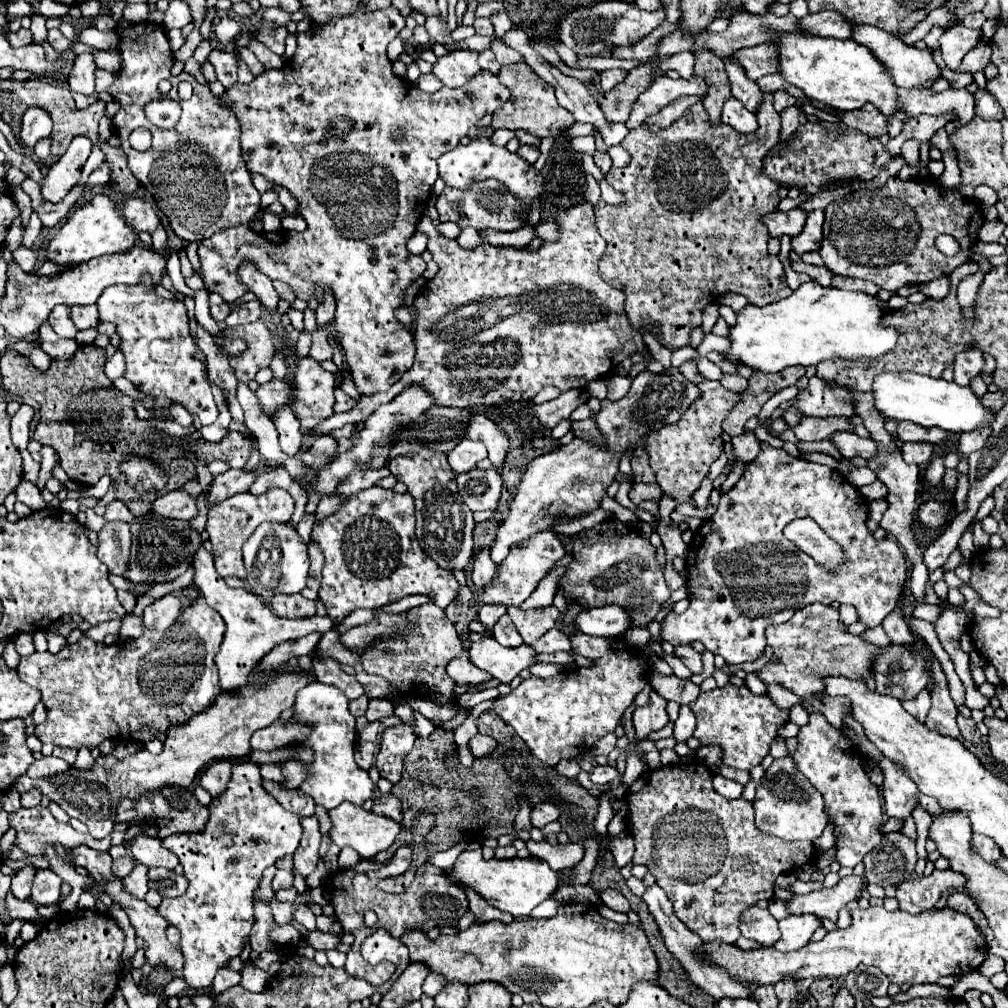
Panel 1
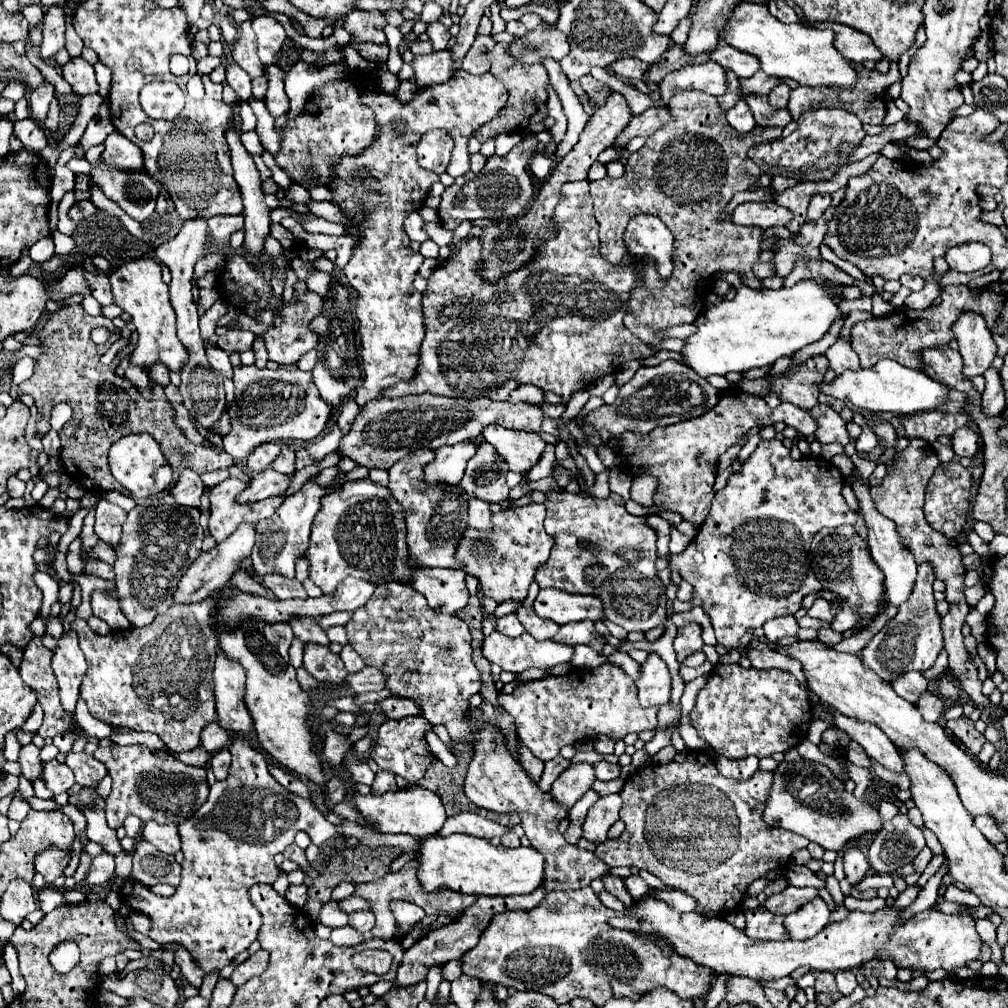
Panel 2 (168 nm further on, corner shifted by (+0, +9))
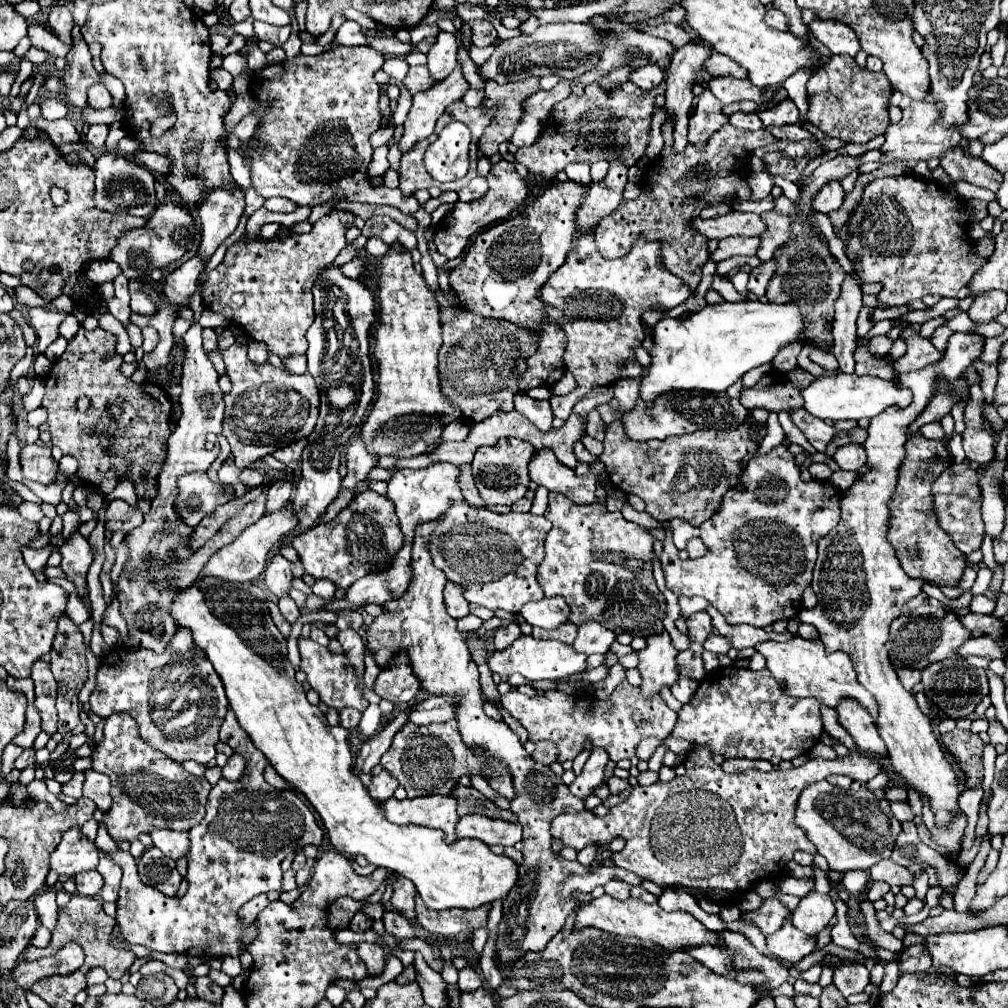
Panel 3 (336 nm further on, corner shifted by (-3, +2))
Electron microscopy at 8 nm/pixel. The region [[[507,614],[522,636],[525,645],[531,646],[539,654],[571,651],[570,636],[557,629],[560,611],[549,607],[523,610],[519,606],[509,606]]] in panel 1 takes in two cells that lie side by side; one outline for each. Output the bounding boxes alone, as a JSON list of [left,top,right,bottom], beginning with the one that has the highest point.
[[507,605,561,646],[531,627,572,654]]

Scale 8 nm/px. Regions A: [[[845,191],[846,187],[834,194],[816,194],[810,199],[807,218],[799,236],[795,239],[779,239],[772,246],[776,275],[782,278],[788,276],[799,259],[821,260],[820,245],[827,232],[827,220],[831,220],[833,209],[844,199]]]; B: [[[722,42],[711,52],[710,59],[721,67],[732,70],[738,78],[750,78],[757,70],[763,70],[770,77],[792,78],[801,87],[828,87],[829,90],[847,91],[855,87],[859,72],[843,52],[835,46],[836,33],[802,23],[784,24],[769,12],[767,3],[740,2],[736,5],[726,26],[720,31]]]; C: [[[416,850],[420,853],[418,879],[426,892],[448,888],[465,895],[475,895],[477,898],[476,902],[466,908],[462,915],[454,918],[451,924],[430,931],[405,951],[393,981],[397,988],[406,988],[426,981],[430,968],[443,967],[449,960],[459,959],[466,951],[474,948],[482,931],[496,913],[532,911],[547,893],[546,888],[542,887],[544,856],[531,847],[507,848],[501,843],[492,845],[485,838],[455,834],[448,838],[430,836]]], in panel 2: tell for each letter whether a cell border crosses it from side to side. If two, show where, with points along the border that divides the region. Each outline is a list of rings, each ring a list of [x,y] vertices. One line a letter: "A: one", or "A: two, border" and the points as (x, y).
A: two, border (831, 195), (831, 203), (825, 212), (815, 222), (805, 223)
B: two, border (722, 42), (727, 42), (741, 51), (751, 53), (759, 61), (761, 68)
C: two, border (541, 886), (538, 886), (530, 894), (504, 896), (480, 894), (477, 897)

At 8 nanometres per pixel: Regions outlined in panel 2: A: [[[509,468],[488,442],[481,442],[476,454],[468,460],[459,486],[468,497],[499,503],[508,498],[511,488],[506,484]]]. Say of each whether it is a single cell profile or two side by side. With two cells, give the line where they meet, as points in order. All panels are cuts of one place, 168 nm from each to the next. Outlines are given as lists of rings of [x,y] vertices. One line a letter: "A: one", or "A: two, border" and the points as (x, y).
A: one

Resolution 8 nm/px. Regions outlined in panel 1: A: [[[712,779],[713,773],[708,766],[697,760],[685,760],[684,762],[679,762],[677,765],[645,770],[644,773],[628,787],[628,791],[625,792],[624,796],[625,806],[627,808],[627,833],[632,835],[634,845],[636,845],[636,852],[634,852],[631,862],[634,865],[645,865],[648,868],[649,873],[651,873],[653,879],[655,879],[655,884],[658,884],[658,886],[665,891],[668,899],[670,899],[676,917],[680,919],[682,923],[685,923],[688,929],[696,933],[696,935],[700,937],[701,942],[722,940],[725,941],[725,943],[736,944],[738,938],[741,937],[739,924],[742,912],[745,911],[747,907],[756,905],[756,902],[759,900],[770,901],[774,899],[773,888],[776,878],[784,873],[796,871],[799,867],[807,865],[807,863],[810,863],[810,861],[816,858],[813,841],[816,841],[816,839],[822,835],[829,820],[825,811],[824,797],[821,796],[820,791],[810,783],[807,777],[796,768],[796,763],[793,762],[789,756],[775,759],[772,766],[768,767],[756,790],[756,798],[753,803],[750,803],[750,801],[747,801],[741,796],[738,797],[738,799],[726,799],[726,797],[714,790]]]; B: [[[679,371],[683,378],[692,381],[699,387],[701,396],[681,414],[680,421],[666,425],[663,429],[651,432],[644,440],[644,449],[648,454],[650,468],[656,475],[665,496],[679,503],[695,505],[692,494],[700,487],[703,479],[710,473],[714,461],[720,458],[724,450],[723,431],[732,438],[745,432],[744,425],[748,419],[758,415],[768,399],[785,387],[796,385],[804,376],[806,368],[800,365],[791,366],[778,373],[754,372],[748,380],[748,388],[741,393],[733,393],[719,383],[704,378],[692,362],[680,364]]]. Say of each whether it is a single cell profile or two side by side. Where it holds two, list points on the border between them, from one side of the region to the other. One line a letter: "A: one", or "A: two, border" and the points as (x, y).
A: two, border (753, 803), (754, 824), (761, 831), (768, 832), (785, 840), (803, 839), (812, 842)
B: two, border (740, 394), (738, 400), (721, 424), (723, 430)

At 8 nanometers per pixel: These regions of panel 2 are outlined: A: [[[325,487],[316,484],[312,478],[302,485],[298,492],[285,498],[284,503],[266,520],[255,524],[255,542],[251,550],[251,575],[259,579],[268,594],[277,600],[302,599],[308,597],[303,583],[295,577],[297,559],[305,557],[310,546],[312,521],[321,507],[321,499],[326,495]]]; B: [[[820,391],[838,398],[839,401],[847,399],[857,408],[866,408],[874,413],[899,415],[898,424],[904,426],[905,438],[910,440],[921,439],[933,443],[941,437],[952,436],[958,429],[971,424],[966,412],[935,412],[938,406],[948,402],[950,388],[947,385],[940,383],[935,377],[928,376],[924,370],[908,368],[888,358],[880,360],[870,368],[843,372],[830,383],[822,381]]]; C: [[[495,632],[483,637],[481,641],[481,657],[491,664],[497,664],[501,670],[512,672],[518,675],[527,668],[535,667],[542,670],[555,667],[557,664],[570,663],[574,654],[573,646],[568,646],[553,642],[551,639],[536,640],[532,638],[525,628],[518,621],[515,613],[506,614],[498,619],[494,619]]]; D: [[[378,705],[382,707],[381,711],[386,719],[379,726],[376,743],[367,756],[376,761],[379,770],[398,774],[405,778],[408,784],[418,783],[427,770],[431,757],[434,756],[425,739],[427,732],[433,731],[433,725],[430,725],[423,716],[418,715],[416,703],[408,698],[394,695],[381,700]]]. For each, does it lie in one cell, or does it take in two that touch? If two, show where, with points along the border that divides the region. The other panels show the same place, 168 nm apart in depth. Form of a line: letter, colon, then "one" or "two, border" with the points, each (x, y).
A: two, border (294, 577), (269, 574), (262, 581)
B: two, border (934, 411), (925, 410), (899, 415)
C: two, border (524, 630), (515, 637), (510, 637), (496, 631)
D: two, border (417, 715), (408, 715), (400, 719), (386, 718)

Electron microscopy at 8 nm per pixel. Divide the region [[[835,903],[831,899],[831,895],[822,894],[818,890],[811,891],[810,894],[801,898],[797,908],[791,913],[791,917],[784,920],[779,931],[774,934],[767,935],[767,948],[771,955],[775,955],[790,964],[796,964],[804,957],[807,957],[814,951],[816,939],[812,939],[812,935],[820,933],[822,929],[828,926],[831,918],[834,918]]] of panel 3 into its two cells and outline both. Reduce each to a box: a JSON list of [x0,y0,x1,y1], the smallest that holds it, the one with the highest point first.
[[790,890,836,936],[767,918,816,964]]

